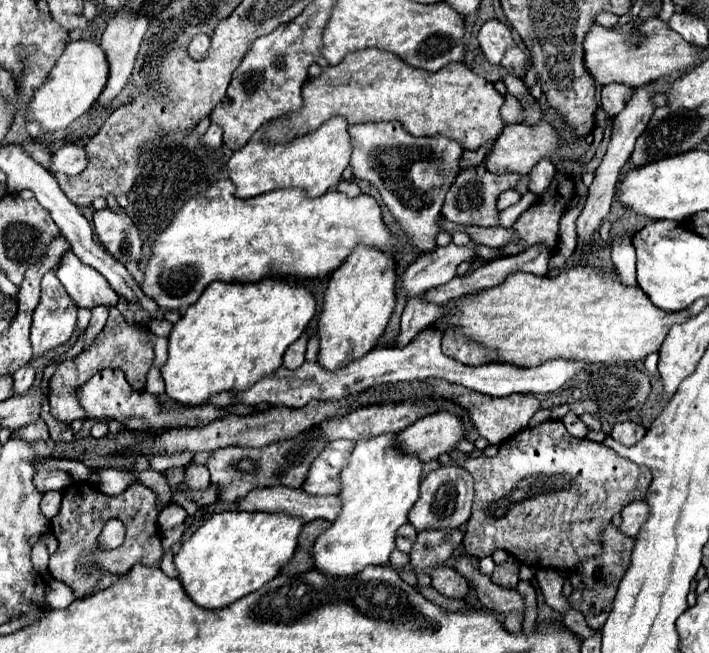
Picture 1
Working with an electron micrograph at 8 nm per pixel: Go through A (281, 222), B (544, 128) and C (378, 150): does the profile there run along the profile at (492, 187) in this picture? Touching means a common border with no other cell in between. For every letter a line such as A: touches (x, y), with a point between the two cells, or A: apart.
A: apart
B: touches (500, 172)
C: touches (447, 192)

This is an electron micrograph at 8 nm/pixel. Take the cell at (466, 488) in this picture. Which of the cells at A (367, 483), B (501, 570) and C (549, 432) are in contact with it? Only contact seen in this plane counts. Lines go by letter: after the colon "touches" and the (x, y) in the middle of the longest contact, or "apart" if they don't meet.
A: touches (422, 490)
B: apart
C: touches (473, 494)

